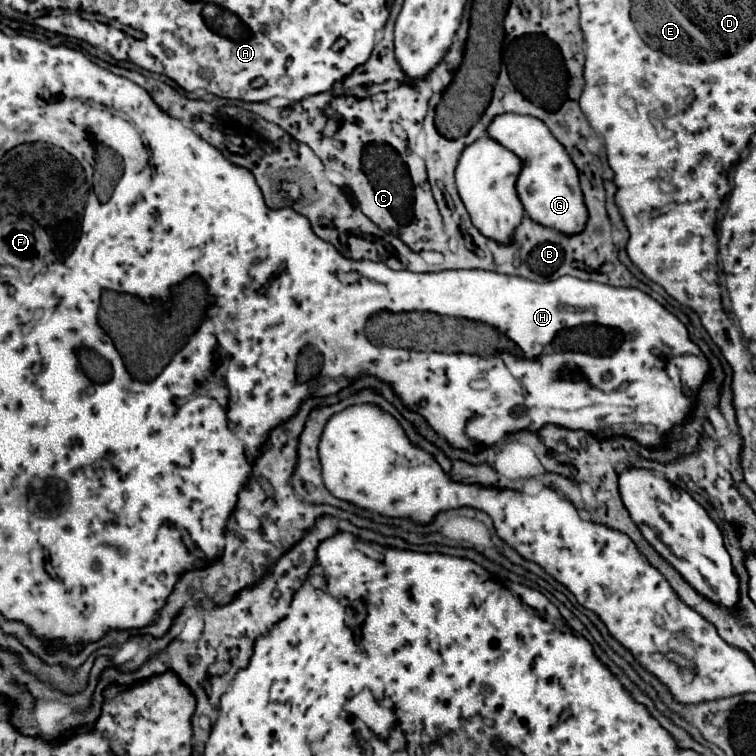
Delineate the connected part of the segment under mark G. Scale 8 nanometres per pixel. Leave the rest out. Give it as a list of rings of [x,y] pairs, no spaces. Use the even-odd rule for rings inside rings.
[[[499,114],[487,126],[487,134],[517,154],[523,162],[515,186],[525,212],[533,220],[547,224],[547,228],[559,228],[559,232],[579,232],[579,228],[587,224],[587,208],[583,208],[579,174],[575,172],[575,166],[563,146],[551,136],[549,128],[541,120],[523,114]]]

